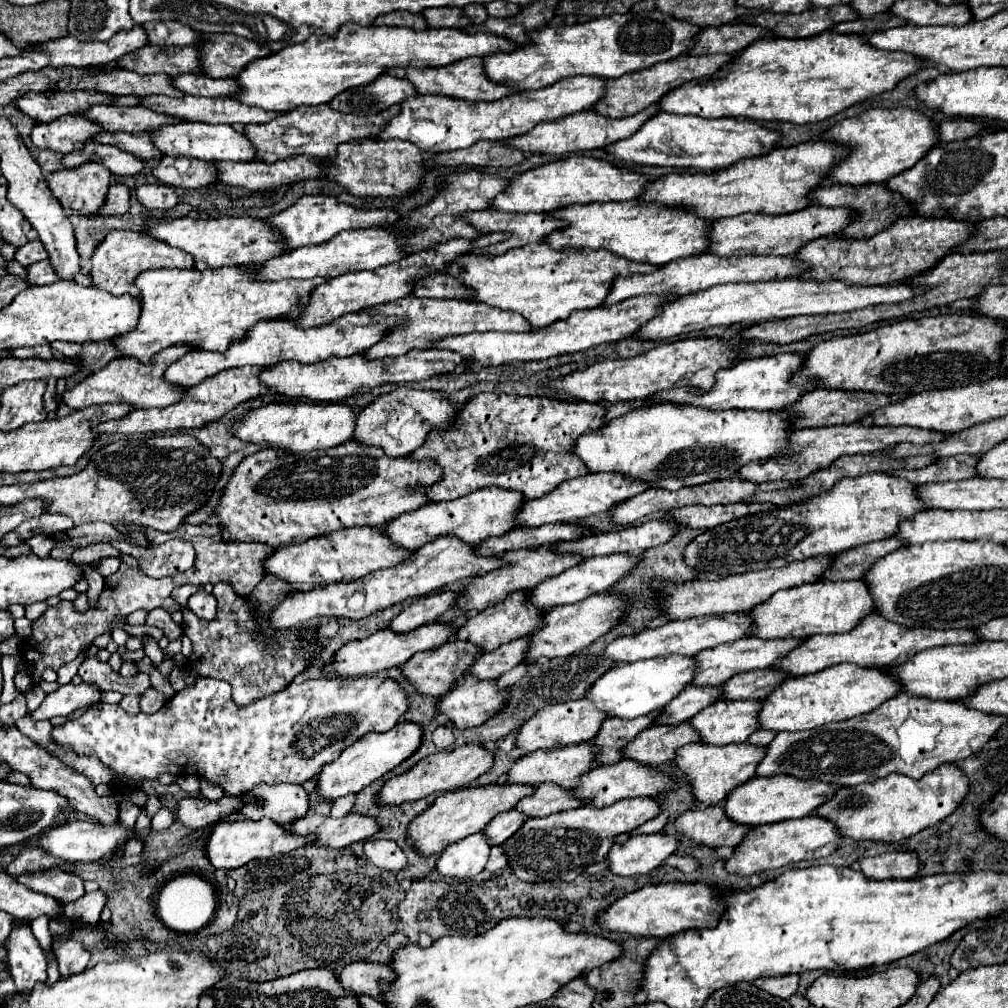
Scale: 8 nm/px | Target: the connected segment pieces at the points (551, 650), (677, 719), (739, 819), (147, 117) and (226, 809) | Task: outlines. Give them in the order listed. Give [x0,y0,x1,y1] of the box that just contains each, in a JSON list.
[[525,593,625,663],[653,687,719,725],[725,777,837,827],[81,105,179,131],[173,797,237,829]]

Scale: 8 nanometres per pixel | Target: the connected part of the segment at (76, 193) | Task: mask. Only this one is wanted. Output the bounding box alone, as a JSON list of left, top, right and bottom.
[47,161,111,215]

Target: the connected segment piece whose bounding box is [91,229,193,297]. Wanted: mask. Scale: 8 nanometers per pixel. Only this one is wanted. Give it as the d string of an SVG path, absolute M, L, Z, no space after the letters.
M109 231L105 239L97 245L93 257L93 269L91 269L91 285L103 291L109 291L111 295L125 295L139 297L137 287L133 287L133 277L137 277L145 269L161 269L161 267L177 267L177 269L191 269L191 257L167 243L161 243L159 239L153 239L145 233L135 231Z

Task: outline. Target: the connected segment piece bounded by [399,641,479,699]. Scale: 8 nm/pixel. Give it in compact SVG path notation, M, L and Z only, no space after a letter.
M449 641L437 649L431 651L421 651L417 655L413 655L409 661L405 661L399 669L403 673L403 677L413 685L413 689L429 699L439 699L449 691L449 685L453 681L457 681L467 669L469 665L475 661L477 657L477 649L473 649L473 645L465 643L465 641Z

